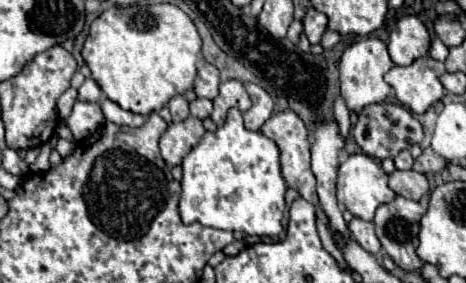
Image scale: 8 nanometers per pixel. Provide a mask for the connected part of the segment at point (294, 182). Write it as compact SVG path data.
M292 110L274 114L272 118L266 120L266 124L260 128L264 136L268 136L270 140L276 142L278 150L280 150L280 166L282 166L282 176L288 188L294 188L302 198L306 198L308 202L318 206L318 196L316 196L316 180L314 174L310 170L310 142L308 142L308 130L304 126L304 122L300 120L300 116Z

